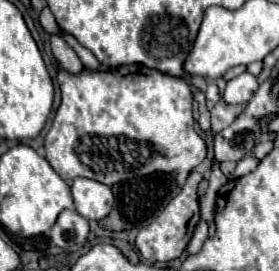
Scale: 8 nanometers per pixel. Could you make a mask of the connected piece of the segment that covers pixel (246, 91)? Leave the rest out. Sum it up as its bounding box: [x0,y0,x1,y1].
[222,71,258,105]

